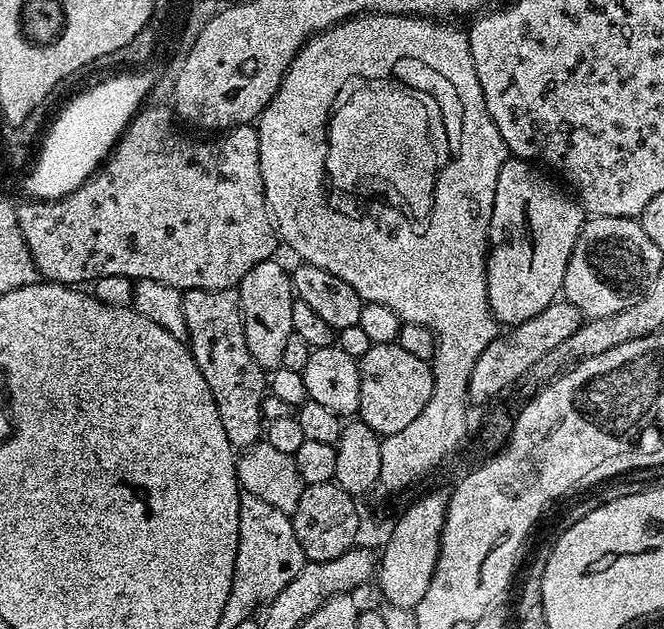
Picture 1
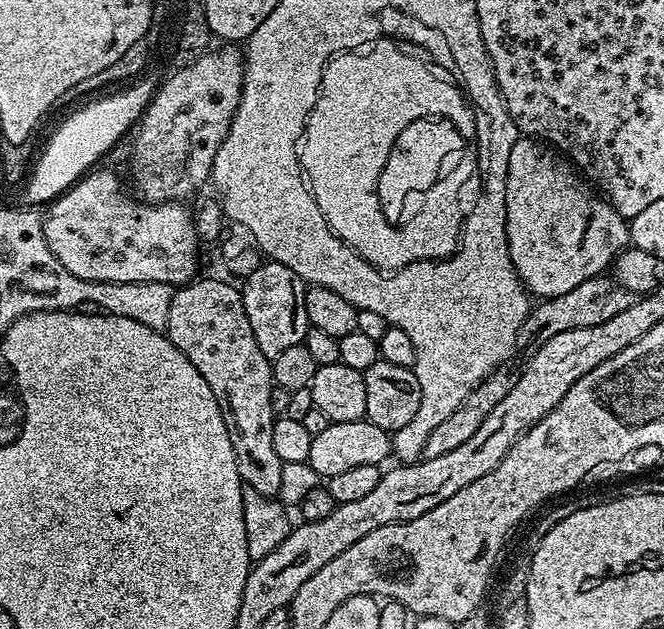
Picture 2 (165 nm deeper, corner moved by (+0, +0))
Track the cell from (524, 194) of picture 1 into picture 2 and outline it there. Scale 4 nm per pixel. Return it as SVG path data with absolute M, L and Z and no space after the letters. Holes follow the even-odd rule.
M521 135L516 139L514 146L510 150L510 162L506 170L506 238L508 239L508 249L510 250L510 262L514 266L520 281L533 297L547 298L549 296L557 296L558 294L566 294L566 290L574 290L574 286L582 286L582 282L607 273L616 257L625 248L629 247L630 224L629 221L618 214L618 210L614 210L614 206L609 204L600 195L599 191L594 190L593 185L584 179L571 160L561 156L555 148L539 140L533 140L531 136Z

